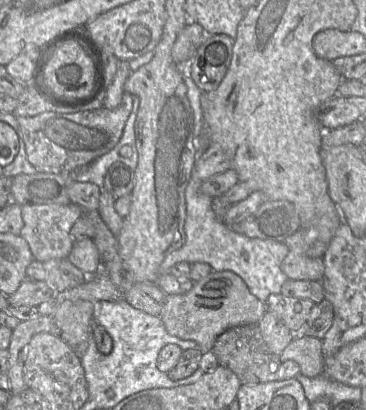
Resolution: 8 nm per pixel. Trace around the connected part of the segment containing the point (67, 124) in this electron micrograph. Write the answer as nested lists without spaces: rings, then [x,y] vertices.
[[[124,93],[121,104],[115,109],[100,108],[76,113],[46,111],[33,117],[17,117],[17,122],[25,145],[28,162],[40,173],[74,174],[85,165],[110,152],[122,137],[125,124],[132,112],[133,98]]]

